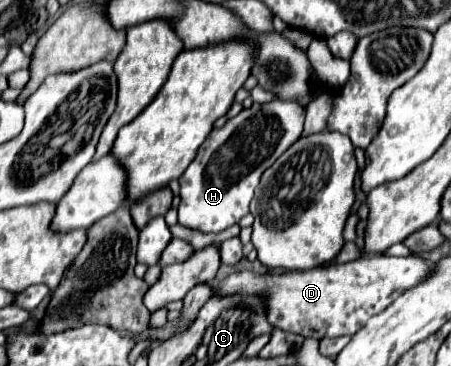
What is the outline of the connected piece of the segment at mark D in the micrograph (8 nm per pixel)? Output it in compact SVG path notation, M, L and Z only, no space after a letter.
M365 255L349 263L333 263L329 267L317 267L311 271L293 271L293 273L231 273L215 295L233 295L233 293L261 293L267 297L267 317L273 327L283 331L293 331L303 337L339 337L357 333L365 321L391 305L393 293L403 293L427 271L435 267L419 255L409 257L389 257L389 255Z

